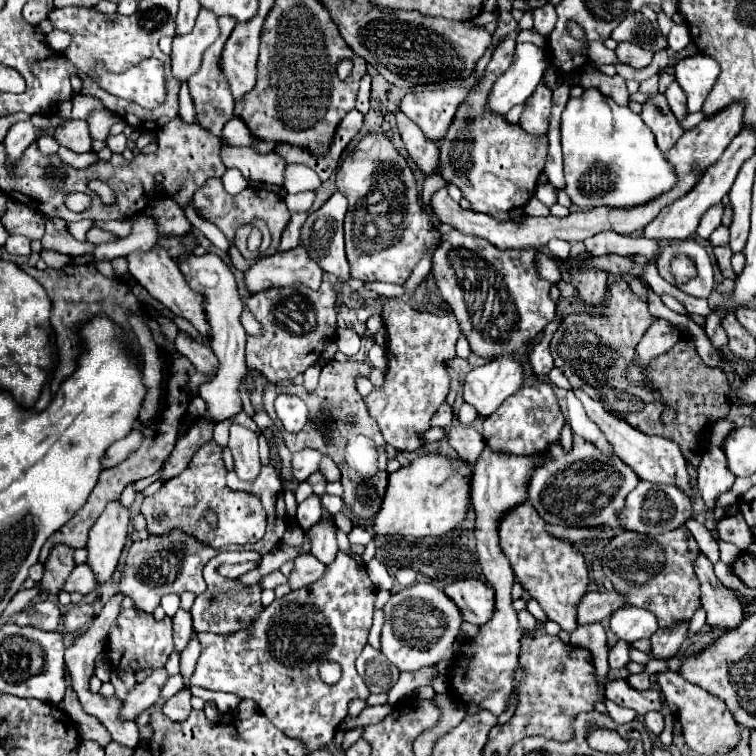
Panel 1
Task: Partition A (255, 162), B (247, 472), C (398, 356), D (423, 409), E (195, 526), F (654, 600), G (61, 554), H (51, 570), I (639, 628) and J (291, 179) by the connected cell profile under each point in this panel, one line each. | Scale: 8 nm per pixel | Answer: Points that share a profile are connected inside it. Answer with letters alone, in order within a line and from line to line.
A
B
C D
E
F
G H
I
J

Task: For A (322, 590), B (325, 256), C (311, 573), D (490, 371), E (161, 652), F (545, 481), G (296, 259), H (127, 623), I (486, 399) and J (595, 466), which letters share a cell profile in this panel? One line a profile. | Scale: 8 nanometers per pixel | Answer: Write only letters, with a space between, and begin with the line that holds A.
A
B
C
D I
E H
F J
G

